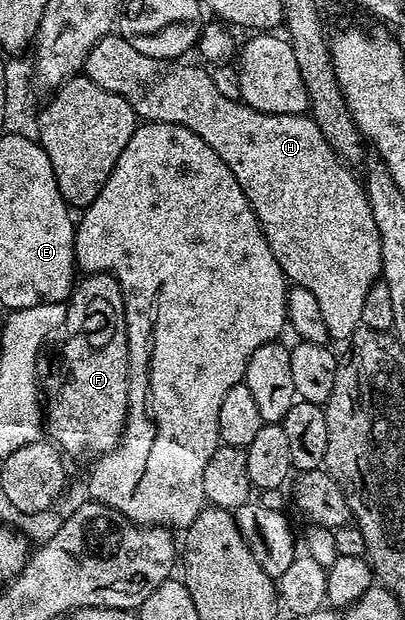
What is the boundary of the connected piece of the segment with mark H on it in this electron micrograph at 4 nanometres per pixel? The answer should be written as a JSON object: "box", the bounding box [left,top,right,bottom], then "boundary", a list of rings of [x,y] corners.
{"box":[84,33,382,340],"boundary":[[[111,33],[92,45],[86,58],[84,73],[89,79],[96,81],[100,89],[108,89],[108,93],[124,97],[128,105],[132,105],[139,120],[185,125],[192,129],[192,133],[196,133],[196,137],[212,145],[220,161],[224,161],[224,165],[232,169],[232,177],[236,177],[240,189],[244,189],[244,197],[248,197],[260,221],[272,249],[272,257],[276,257],[287,280],[308,289],[308,293],[316,297],[316,305],[320,305],[320,314],[324,316],[324,325],[331,340],[349,340],[362,326],[364,297],[368,297],[368,289],[379,282],[382,273],[380,233],[368,205],[363,180],[359,176],[357,179],[354,176],[357,174],[339,159],[309,114],[260,113],[244,102],[216,93],[210,71],[207,68],[193,67],[186,62],[148,57],[134,49],[124,36]]]}

